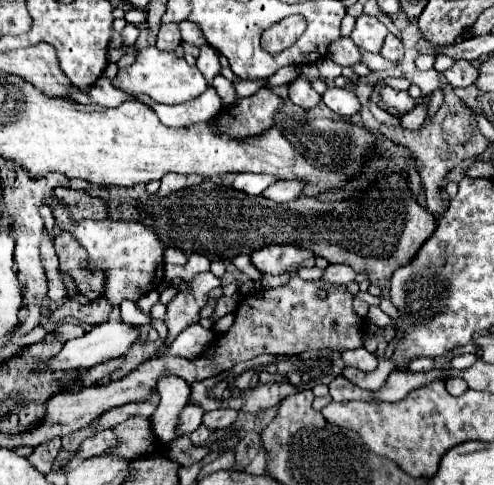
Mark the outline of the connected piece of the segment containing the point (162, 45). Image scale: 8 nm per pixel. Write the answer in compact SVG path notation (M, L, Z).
M170 23L162 25L157 35L156 46L159 50L174 51L181 43L181 35L178 24Z

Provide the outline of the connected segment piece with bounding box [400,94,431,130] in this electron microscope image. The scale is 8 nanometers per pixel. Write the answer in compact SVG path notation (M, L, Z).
M428 94L427 100L424 103L417 105L415 109L400 118L400 123L402 124L402 126L404 126L404 128L409 130L417 130L418 128L420 128L427 115L430 96L431 94Z

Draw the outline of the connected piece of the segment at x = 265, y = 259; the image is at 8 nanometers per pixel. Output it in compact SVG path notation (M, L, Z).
M264 246L252 252L250 260L262 274L298 272L300 268L314 266L314 254L310 250L298 250L298 246Z

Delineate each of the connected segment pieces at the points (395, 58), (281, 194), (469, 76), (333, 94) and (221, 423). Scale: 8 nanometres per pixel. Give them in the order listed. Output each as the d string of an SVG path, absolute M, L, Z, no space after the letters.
M394 34L386 36L384 46L382 46L382 56L386 60L390 60L390 62L400 62L404 58L404 46L402 46L402 42Z
M278 180L278 182L274 182L274 186L268 186L262 192L262 196L270 198L274 202L290 202L290 200L294 200L294 198L298 198L302 194L302 188L304 188L302 182Z
M456 60L452 64L452 68L444 72L444 76L448 78L448 82L454 88L466 88L466 86L470 86L470 84L476 82L478 68L472 62L468 62L468 60Z
M328 88L322 96L324 104L342 118L350 118L360 110L360 102L352 88Z
M212 410L212 412L206 412L204 414L204 420L202 424L210 430L222 430L222 428L228 428L234 420L236 420L238 412L236 410Z

